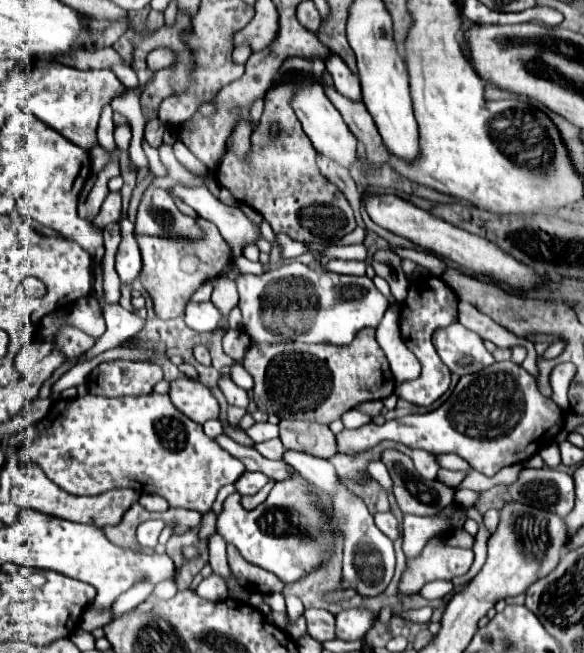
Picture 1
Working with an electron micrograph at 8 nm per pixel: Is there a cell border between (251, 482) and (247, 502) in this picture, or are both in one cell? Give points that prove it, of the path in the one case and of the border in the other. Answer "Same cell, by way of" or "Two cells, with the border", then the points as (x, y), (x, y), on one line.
Two cells, with the border (242, 496), (256, 495), (265, 485), (267, 485), (270, 481), (274, 480)

